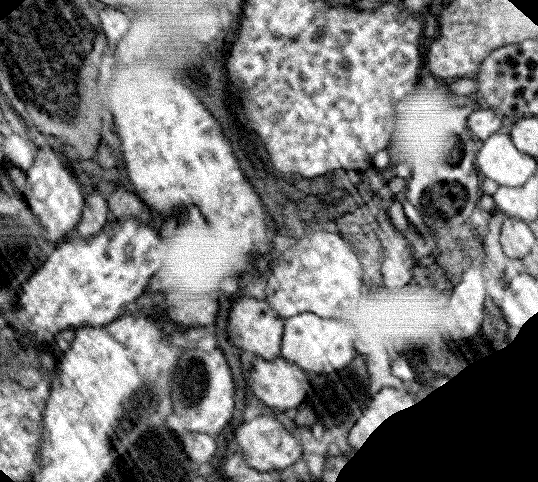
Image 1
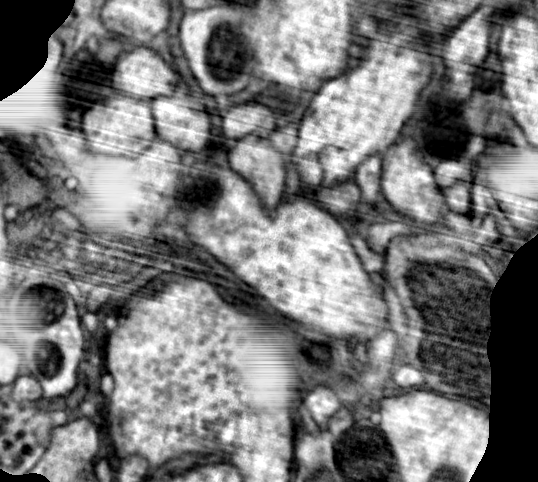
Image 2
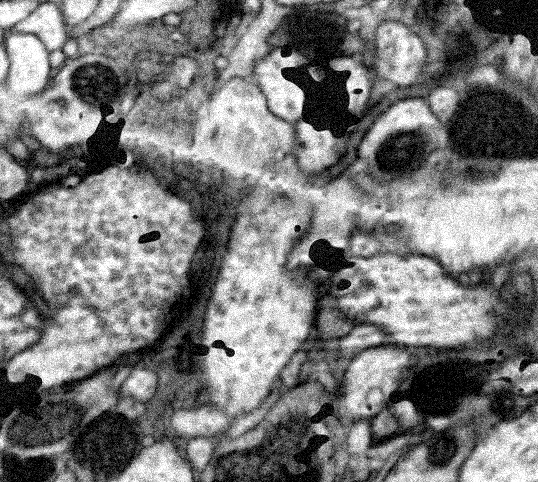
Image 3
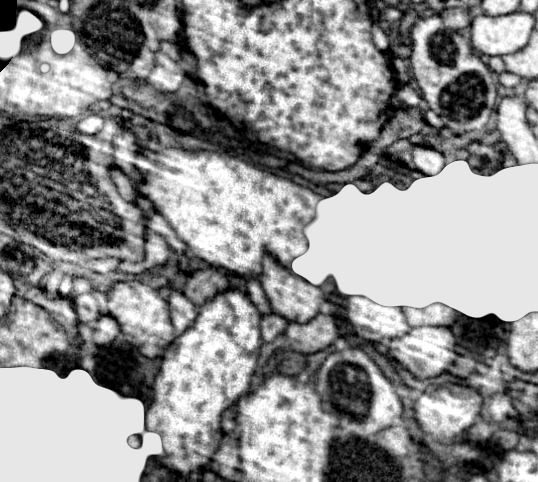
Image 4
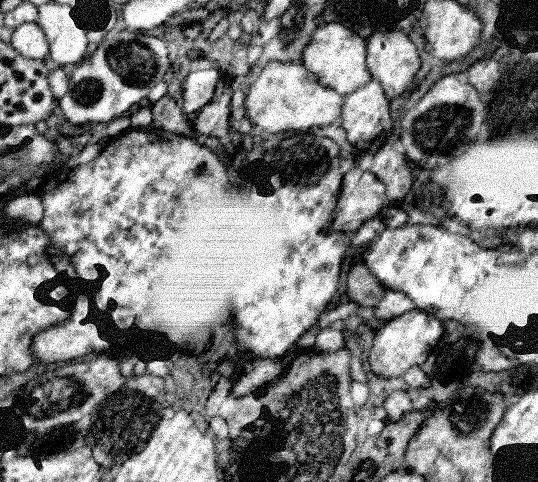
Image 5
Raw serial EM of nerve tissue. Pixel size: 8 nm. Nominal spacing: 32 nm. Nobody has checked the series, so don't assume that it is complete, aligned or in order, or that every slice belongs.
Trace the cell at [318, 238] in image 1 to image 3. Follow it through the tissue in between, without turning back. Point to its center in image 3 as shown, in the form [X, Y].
[233, 128]

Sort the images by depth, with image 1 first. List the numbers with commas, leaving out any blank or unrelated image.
1, 3, 2, 4, 5

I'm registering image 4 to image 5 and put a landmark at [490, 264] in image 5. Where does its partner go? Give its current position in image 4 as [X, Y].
[208, 418]

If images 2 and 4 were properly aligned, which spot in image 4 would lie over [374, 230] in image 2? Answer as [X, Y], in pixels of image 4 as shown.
[161, 257]

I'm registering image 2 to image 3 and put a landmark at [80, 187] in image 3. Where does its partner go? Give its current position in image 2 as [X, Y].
[116, 377]

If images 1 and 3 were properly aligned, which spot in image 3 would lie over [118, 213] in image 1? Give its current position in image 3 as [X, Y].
[340, 323]

